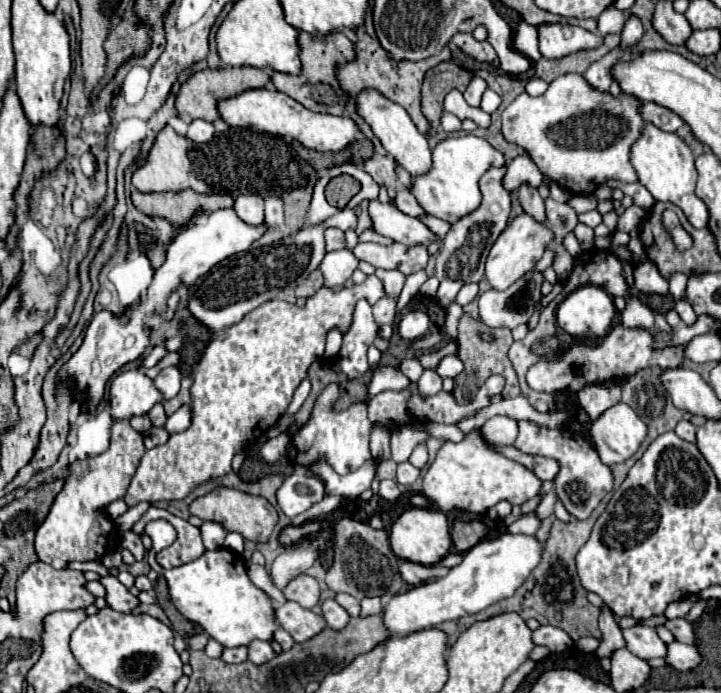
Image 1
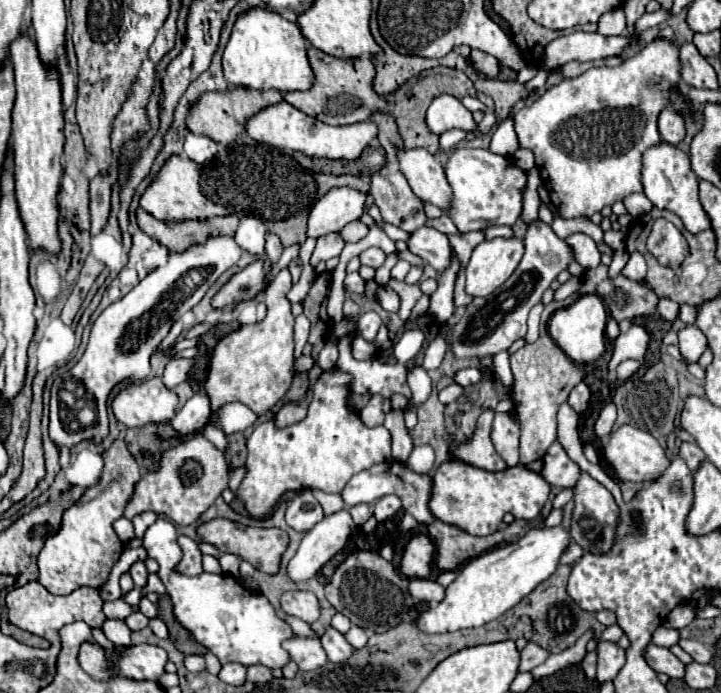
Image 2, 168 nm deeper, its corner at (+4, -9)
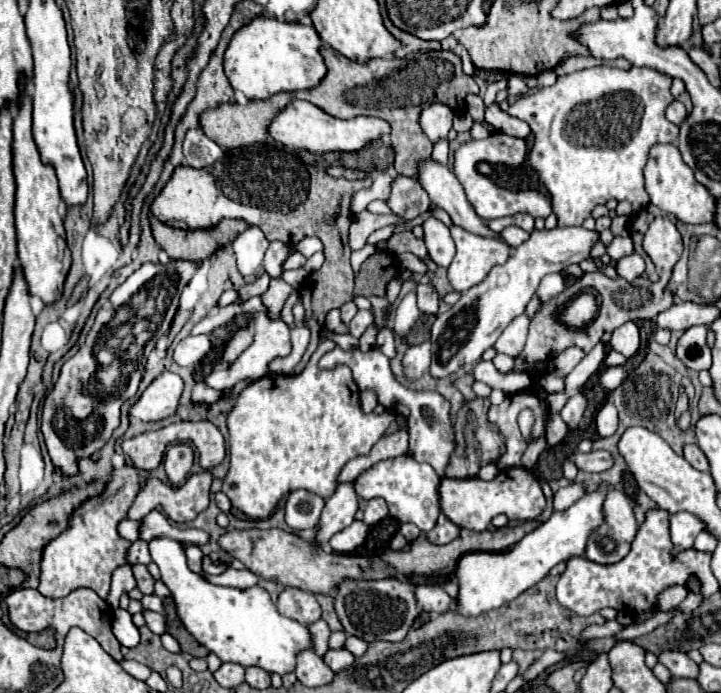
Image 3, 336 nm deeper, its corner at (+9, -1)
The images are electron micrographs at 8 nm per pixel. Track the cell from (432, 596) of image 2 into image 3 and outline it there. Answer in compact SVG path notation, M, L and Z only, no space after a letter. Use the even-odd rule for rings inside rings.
M416 585L416 601L424 611L446 613L452 599L440 585Z

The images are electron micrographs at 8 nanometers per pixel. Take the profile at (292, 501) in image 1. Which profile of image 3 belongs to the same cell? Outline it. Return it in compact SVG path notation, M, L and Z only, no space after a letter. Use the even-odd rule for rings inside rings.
M306 489L292 491L286 499L286 523L290 529L314 529L324 507L324 499Z

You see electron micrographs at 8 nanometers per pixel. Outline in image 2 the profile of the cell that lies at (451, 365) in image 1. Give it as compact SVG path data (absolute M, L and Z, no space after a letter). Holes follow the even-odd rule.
M475 367L475 369L461 369L461 371L455 375L455 381L457 381L459 385L467 387L467 385L479 383L481 377L483 377L483 373L481 373L477 367Z

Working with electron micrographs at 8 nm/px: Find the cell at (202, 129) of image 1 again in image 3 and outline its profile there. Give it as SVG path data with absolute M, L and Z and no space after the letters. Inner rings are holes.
M190 129L184 137L184 159L190 167L204 169L222 157L218 143L208 139L200 129Z

